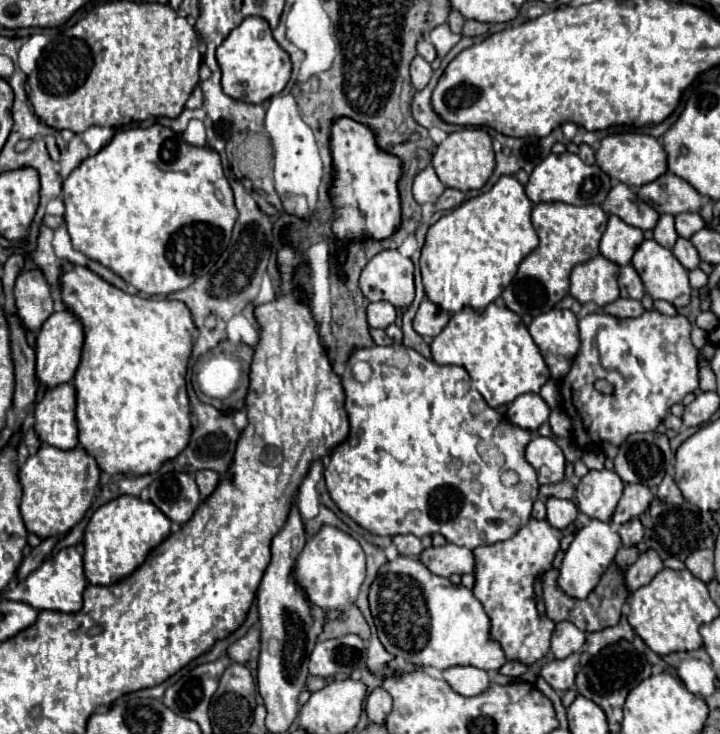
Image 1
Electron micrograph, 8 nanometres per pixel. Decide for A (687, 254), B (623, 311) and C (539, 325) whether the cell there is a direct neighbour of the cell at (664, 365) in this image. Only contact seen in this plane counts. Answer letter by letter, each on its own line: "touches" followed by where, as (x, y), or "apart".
A: apart
B: touches (620, 317)
C: touches (576, 353)

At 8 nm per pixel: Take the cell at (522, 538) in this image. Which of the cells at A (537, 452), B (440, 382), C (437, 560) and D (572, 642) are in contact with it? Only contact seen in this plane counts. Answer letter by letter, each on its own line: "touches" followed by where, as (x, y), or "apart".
A: apart
B: touches (506, 539)
C: touches (474, 561)
D: touches (550, 639)

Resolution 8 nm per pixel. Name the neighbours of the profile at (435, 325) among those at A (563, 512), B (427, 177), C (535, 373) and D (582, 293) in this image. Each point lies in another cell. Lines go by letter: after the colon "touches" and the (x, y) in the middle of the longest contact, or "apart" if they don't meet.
A: apart
B: apart
C: touches (442, 329)
D: apart

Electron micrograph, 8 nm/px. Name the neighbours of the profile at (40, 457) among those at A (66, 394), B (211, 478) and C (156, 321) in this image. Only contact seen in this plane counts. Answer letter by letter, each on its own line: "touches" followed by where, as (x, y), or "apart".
A: touches (58, 447)
B: apart
C: touches (90, 455)

